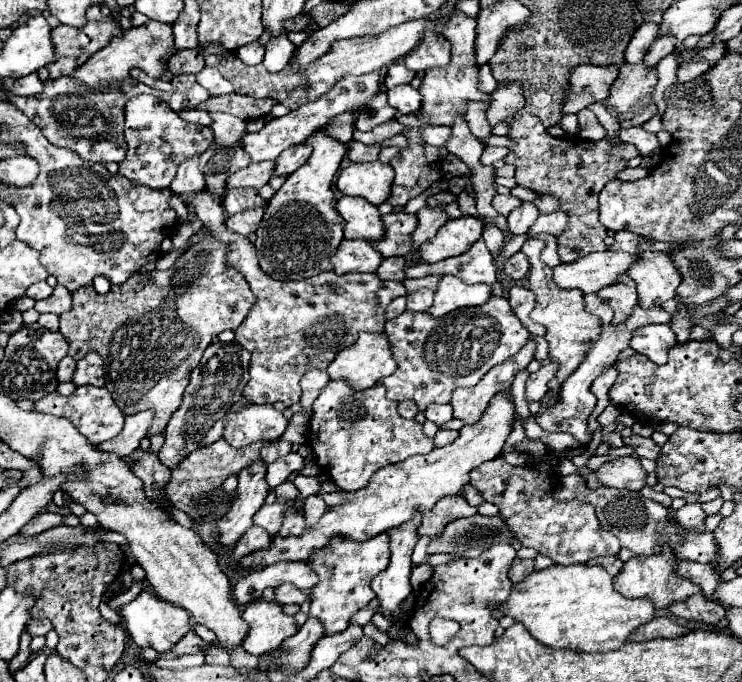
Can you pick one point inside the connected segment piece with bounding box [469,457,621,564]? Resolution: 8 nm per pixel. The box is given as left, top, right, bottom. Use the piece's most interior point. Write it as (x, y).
(568, 532)

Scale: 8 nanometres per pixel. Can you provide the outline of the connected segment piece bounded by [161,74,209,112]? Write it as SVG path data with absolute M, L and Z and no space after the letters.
M181 74L179 78L173 78L175 92L161 92L161 98L173 108L173 112L181 112L187 108L195 108L199 102L209 98L207 88L199 86L193 74Z

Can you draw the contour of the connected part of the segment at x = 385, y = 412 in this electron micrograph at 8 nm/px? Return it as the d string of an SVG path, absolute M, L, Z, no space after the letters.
M329 380L329 384L321 390L317 400L313 402L313 414L311 414L311 448L317 456L317 466L323 468L323 472L345 492L353 492L359 488L365 488L369 484L369 478L383 466L397 464L401 460L407 460L413 454L429 454L433 446L433 438L423 434L423 426L415 420L405 420L397 412L397 402L389 400L385 396L383 384L375 384L367 390L355 390L347 380Z

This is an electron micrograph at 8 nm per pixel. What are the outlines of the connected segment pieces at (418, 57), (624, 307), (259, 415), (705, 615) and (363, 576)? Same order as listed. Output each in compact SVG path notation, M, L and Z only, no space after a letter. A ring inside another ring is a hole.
M431 24L425 30L423 44L419 44L419 48L415 48L415 52L403 60L403 64L413 72L425 72L429 68L447 66L451 62L451 44L447 44L445 36L434 31L435 25Z
M623 276L623 280L619 280L619 284L615 284L615 288L603 288L603 292L597 292L599 296L603 296L609 306L615 312L615 318L611 320L613 326L621 326L627 322L627 318L631 316L635 304L639 302L637 296L637 288L635 282L629 276Z
M271 404L249 406L237 414L229 414L223 438L233 446L241 448L257 440L277 440L287 430L289 422L283 412Z
M693 594L687 600L673 602L669 606L669 612L689 622L709 622L709 624L717 624L725 616L725 608L717 602L707 600L703 594Z
M381 532L365 542L355 542L345 536L331 536L329 542L331 544L313 552L313 556L309 558L311 568L319 576L319 584L311 590L313 600L309 614L323 620L325 634L337 634L349 626L349 618L357 610L365 608L375 598L375 592L371 590L371 580L387 568L391 552L387 532Z

